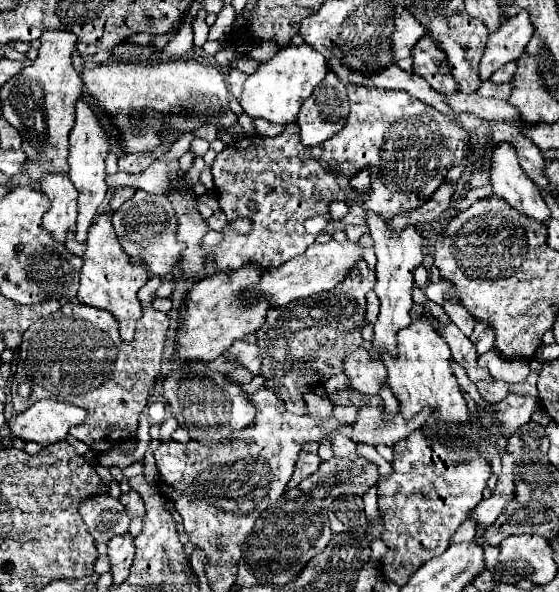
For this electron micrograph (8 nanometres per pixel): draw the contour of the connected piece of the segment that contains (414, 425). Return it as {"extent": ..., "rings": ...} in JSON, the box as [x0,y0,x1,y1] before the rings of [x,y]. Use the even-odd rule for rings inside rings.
{"extent":[351,408,437,446],"rings":[[[361,408],[357,412],[357,420],[353,424],[353,434],[351,440],[353,442],[367,442],[367,444],[387,444],[393,446],[397,444],[397,440],[407,438],[413,430],[425,426],[427,422],[435,422],[437,412],[433,408],[423,408],[421,412],[417,412],[413,416],[413,420],[405,420],[401,414],[395,416],[387,416],[385,408]]]}

